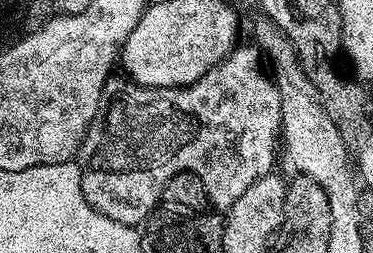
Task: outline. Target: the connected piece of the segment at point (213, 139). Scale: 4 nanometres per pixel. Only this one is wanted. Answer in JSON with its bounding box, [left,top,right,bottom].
[76,45,282,227]

